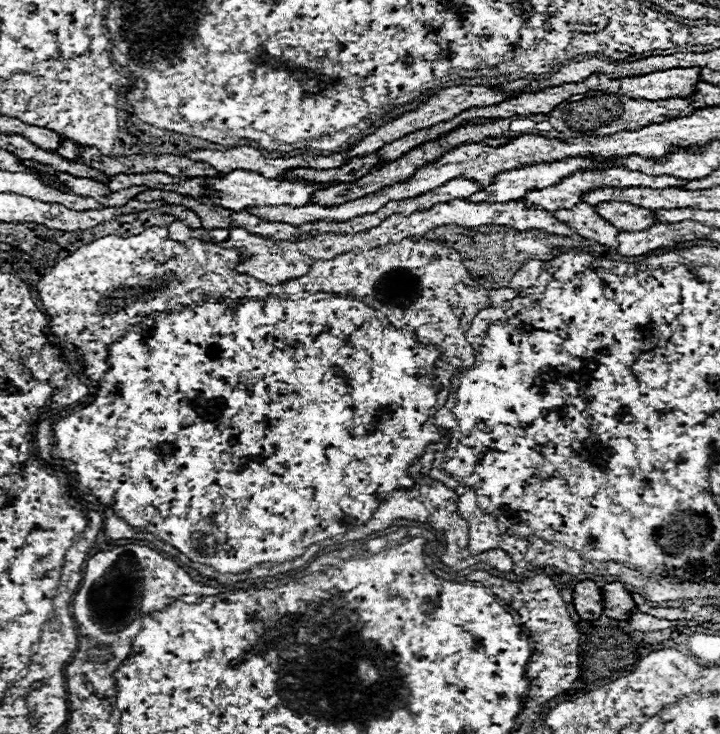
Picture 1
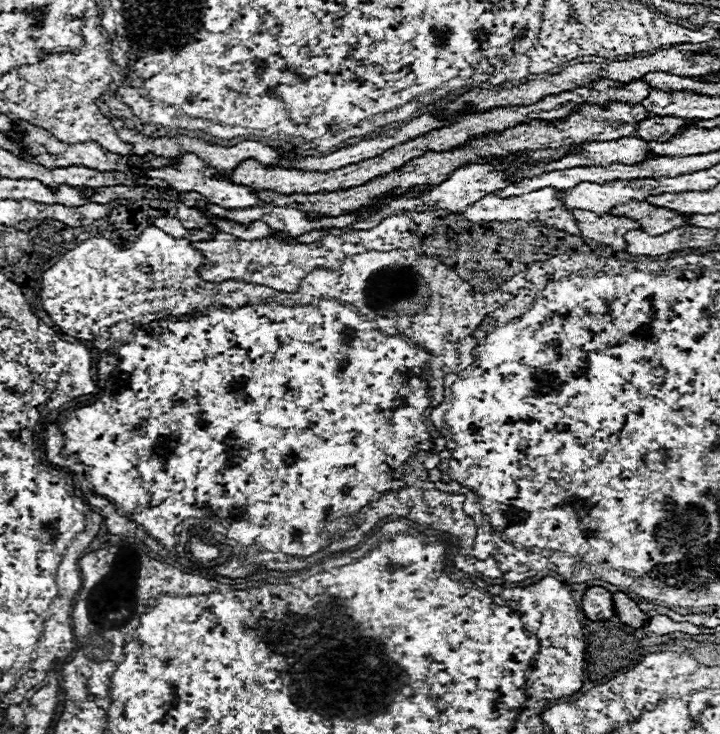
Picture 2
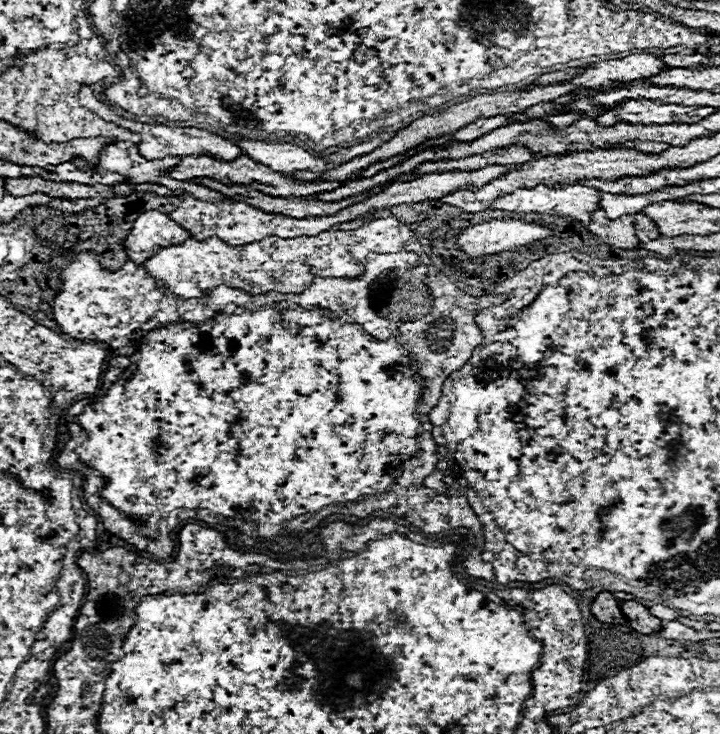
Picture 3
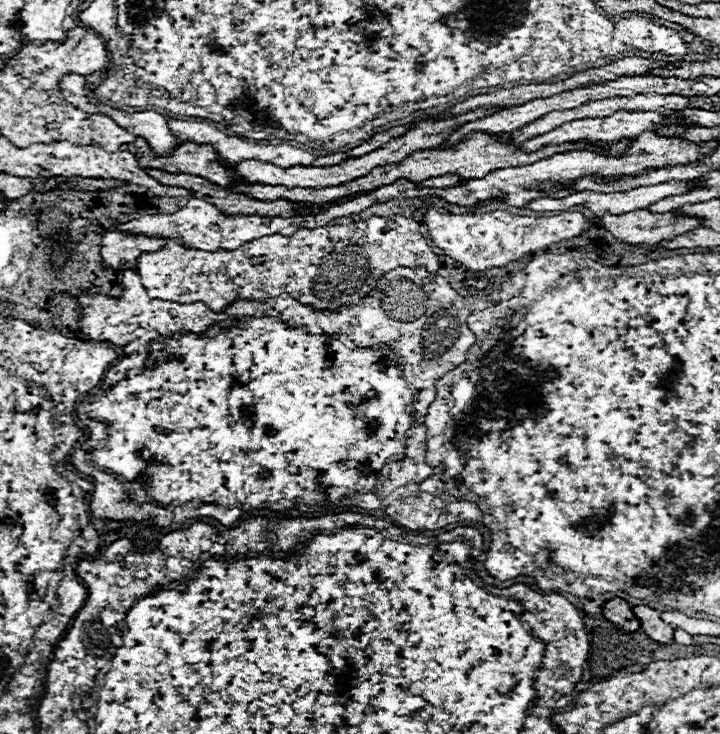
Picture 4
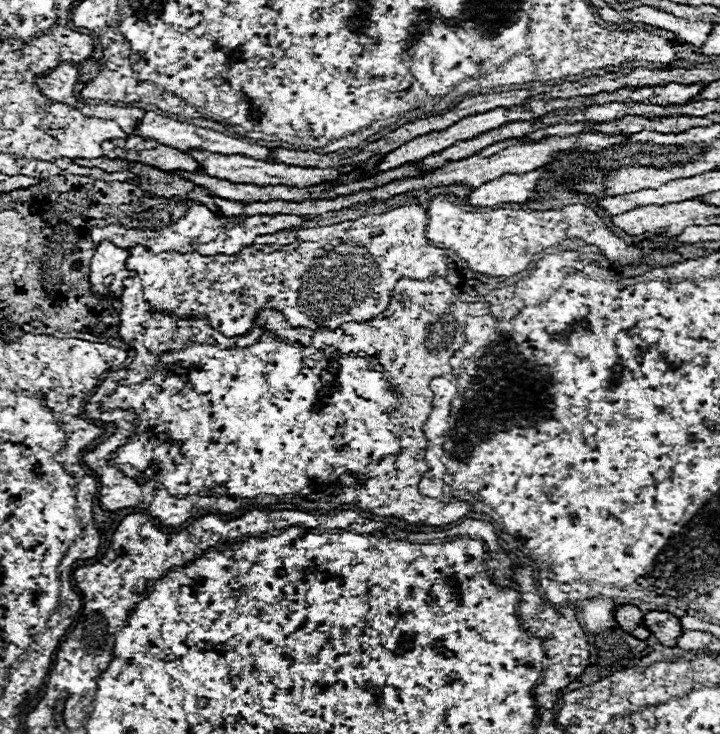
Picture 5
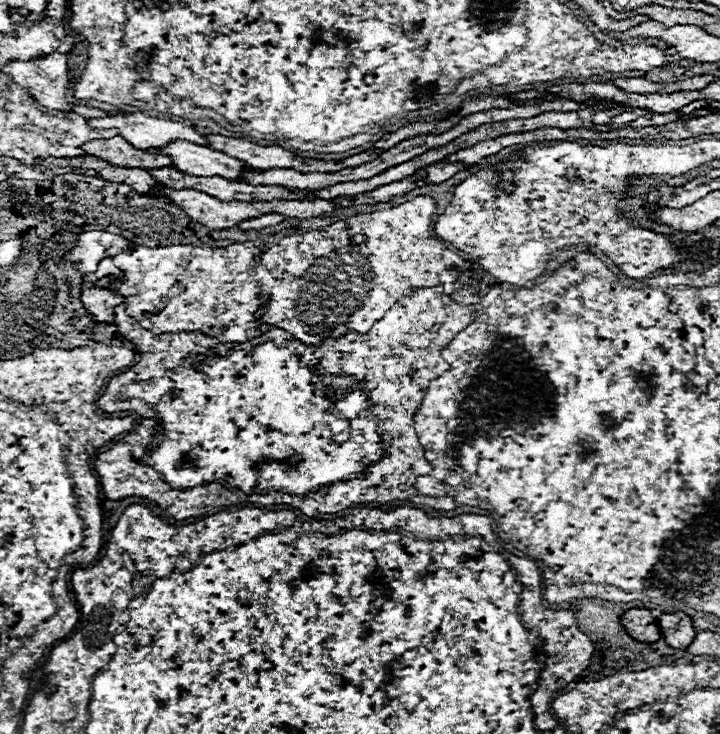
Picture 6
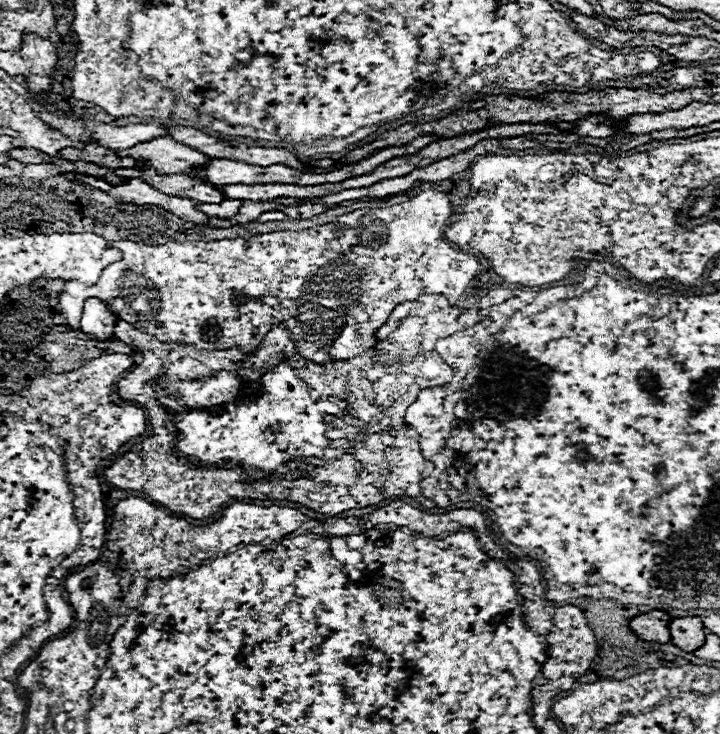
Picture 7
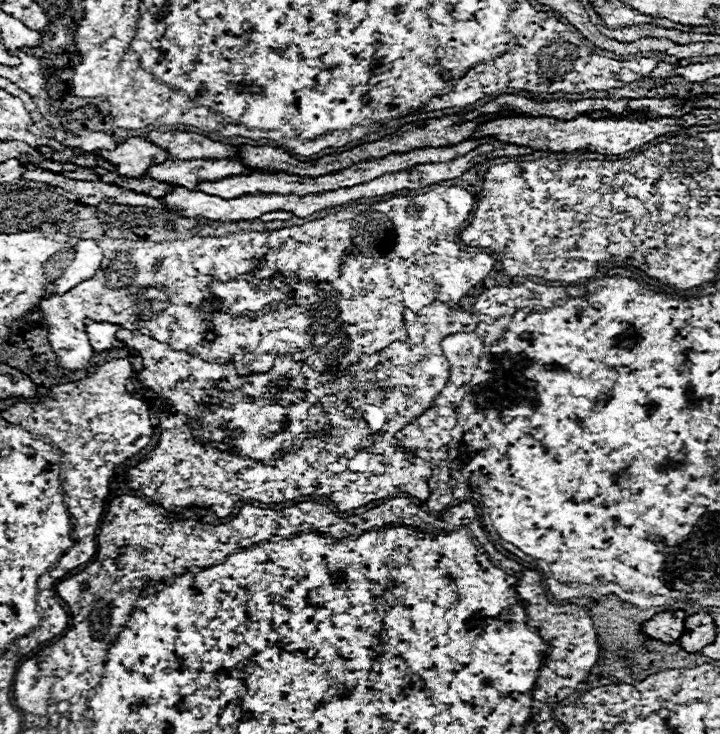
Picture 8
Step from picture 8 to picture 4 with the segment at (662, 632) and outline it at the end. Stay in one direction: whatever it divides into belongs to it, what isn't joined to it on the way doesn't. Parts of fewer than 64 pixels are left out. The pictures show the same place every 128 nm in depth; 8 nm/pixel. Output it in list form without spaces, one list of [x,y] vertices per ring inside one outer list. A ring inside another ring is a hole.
[[[612,598],[604,604],[604,616],[606,620],[618,624],[622,630],[626,632],[638,632],[640,630],[640,622],[638,618],[634,616],[630,604],[622,598]]]

